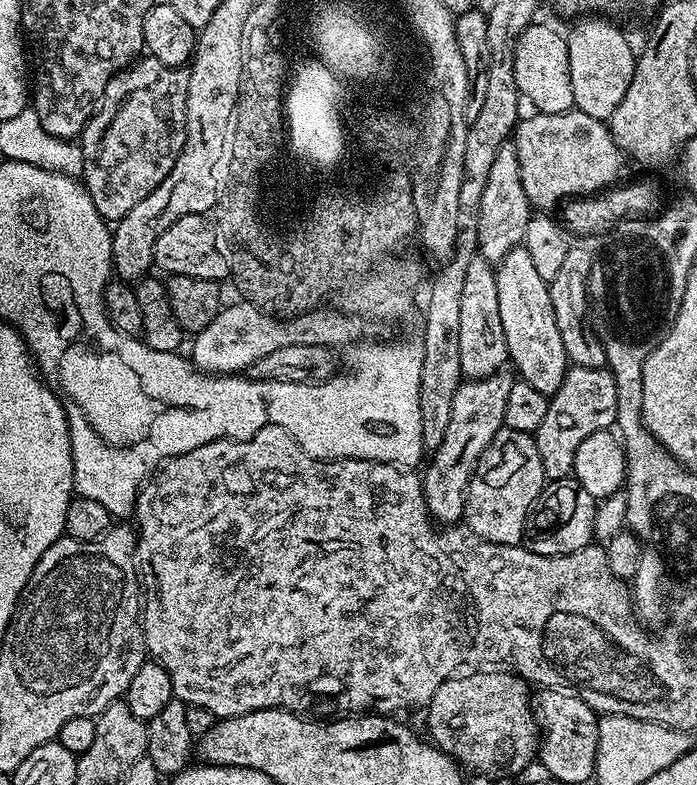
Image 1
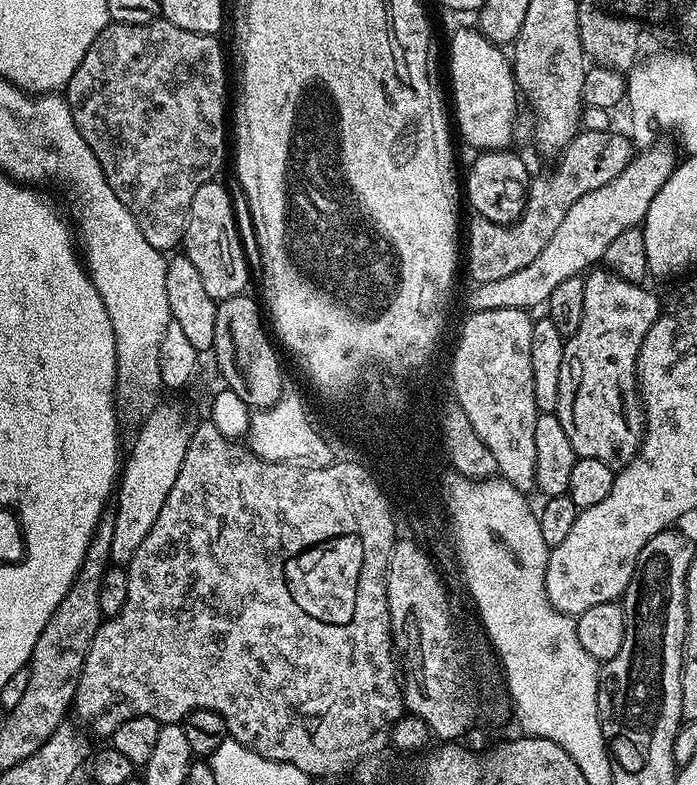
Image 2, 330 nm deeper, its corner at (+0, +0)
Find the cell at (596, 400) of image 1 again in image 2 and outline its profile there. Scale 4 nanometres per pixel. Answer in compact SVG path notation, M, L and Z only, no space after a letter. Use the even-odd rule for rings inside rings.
M596 266L584 276L584 289L586 290L586 302L582 302L582 322L578 325L578 330L573 336L567 337L564 341L564 357L562 358L562 378L558 378L558 406L555 413L562 422L562 430L566 430L566 438L570 438L570 446L579 458L598 458L598 462L606 462L614 470L619 470L627 466L636 455L640 453L640 444L644 440L644 406L640 402L638 395L638 385L636 383L636 363L642 350L642 342L654 326L654 322L660 316L661 297L655 296L648 288L643 288L643 283L627 280L613 272L607 266Z

